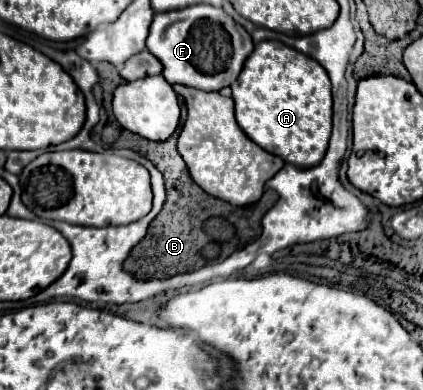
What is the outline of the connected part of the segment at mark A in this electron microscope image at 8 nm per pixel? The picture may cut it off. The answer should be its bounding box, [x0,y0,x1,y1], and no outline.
[232,41,332,167]

